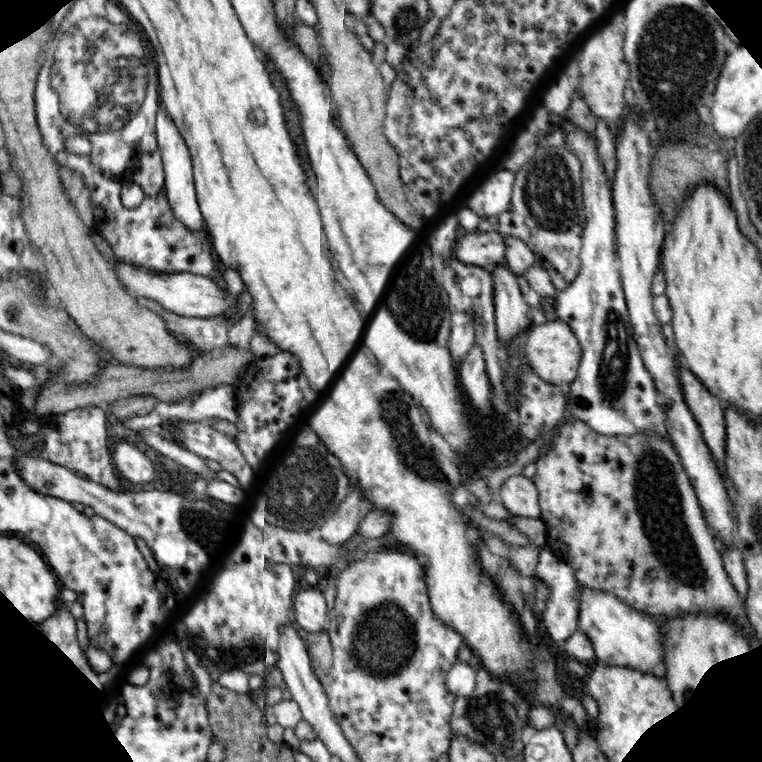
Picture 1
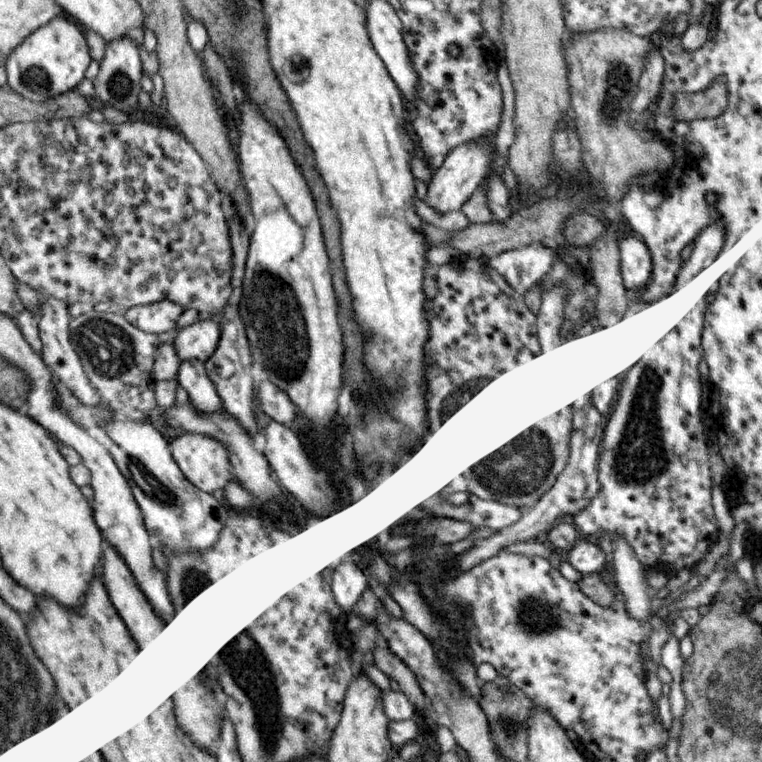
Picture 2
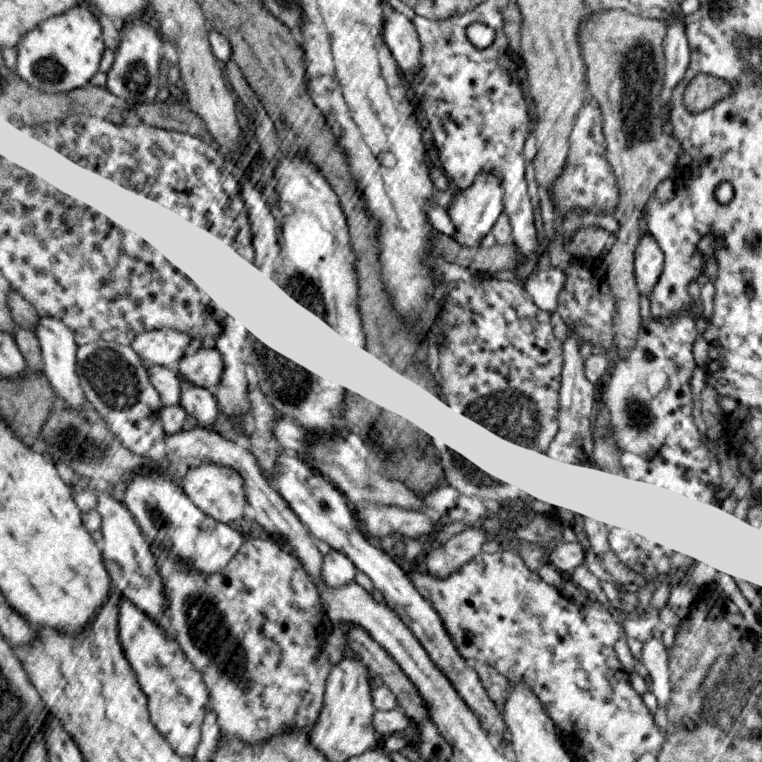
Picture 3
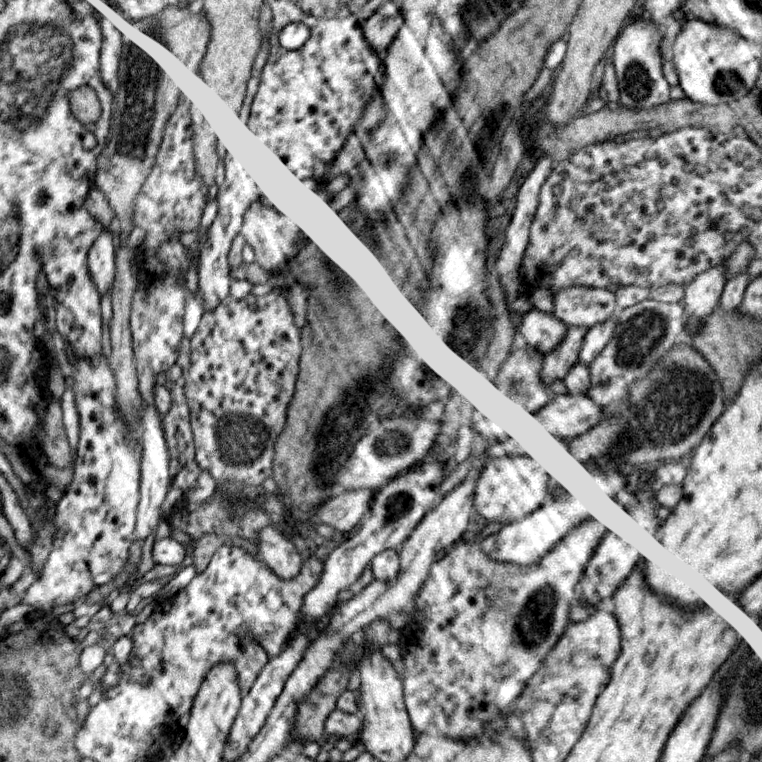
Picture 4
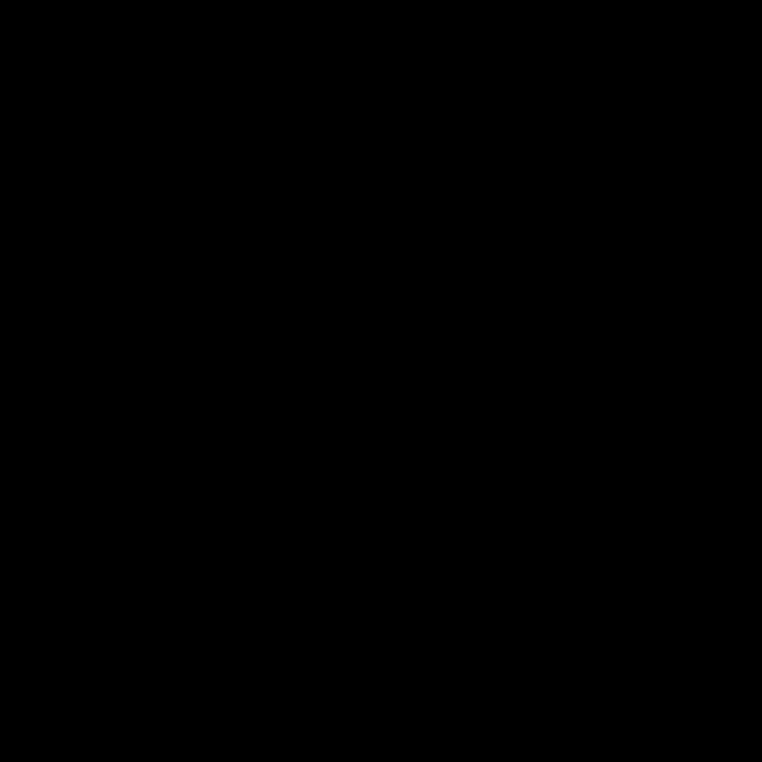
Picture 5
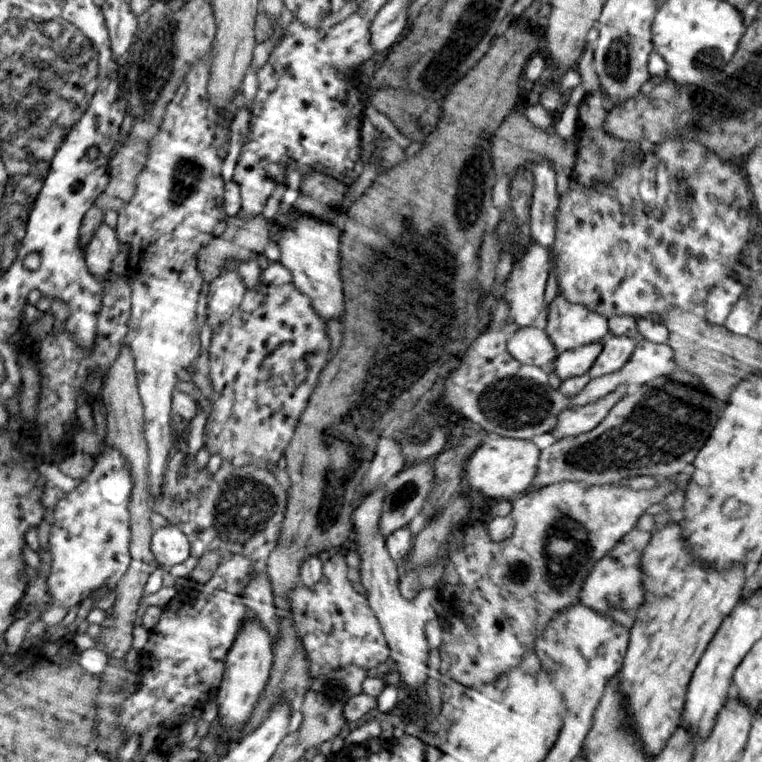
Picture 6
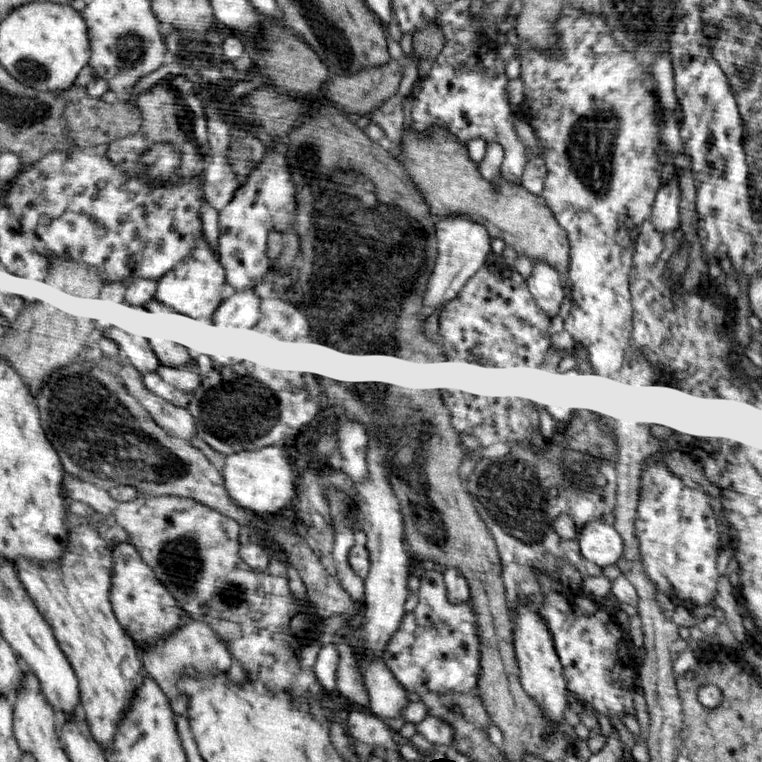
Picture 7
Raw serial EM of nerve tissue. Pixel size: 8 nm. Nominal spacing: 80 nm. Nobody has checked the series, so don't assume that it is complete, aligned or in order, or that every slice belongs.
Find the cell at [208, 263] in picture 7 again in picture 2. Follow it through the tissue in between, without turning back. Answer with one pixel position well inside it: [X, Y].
[158, 318]

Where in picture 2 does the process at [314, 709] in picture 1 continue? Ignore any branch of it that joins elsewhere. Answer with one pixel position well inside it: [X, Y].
[627, 574]

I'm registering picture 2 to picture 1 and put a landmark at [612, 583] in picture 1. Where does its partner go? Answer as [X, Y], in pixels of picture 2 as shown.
[332, 708]

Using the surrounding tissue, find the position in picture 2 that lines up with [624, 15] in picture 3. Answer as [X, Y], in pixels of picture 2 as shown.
[603, 21]

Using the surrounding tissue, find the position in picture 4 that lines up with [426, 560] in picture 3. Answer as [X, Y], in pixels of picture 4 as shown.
[302, 552]

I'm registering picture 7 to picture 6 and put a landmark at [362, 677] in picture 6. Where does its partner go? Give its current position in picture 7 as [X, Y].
[419, 700]

